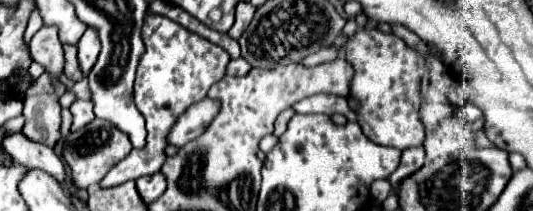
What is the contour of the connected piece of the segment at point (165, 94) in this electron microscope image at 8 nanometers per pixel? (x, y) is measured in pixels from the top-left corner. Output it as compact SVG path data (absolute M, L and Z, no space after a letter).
M146 16L142 38L146 44L146 52L142 54L136 82L134 82L134 102L140 114L146 118L148 130L148 144L142 150L132 150L120 164L116 164L100 182L100 188L120 186L128 180L138 180L140 176L160 172L166 156L166 132L174 126L176 118L192 104L206 98L206 92L212 84L224 78L226 64L230 56L210 40L188 32L180 24L164 18L164 16Z

